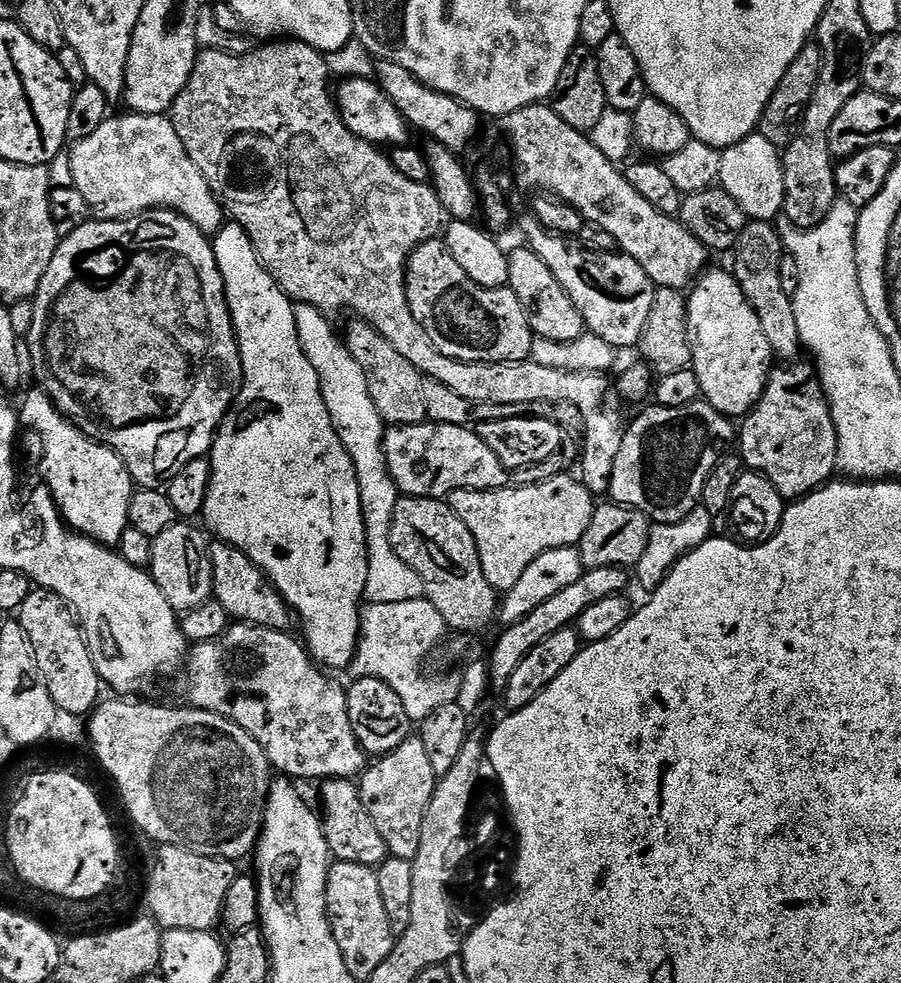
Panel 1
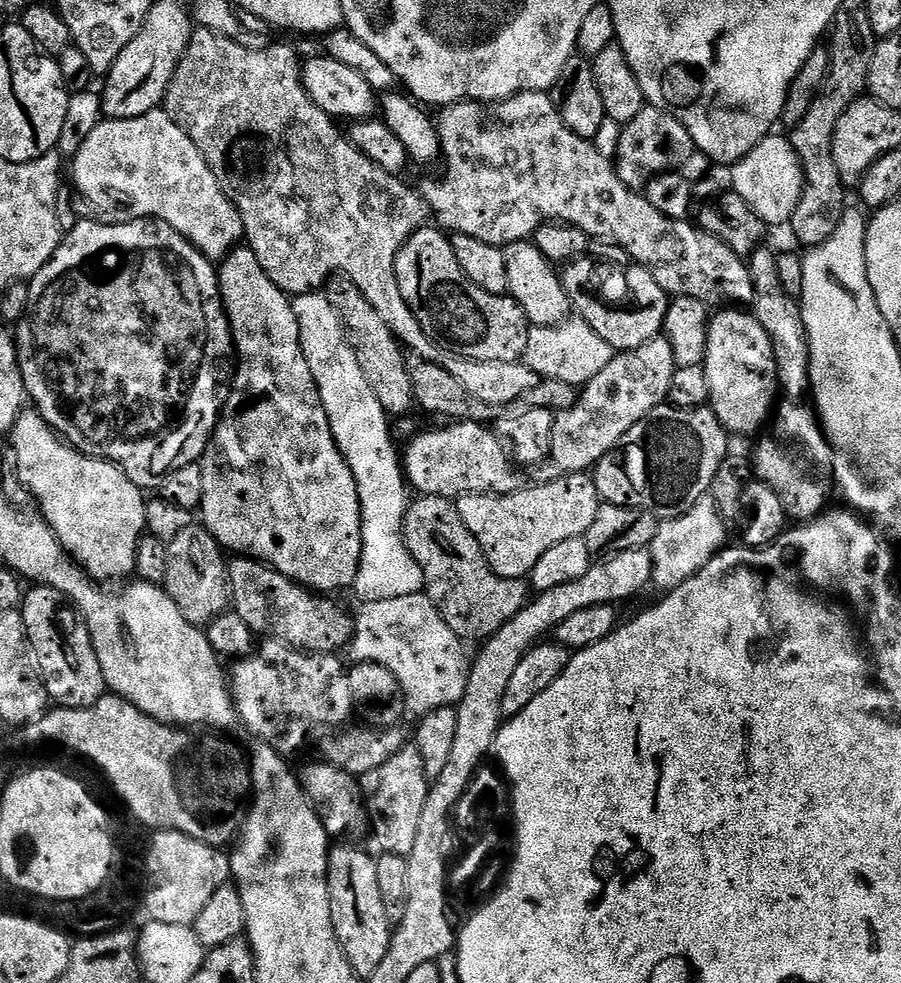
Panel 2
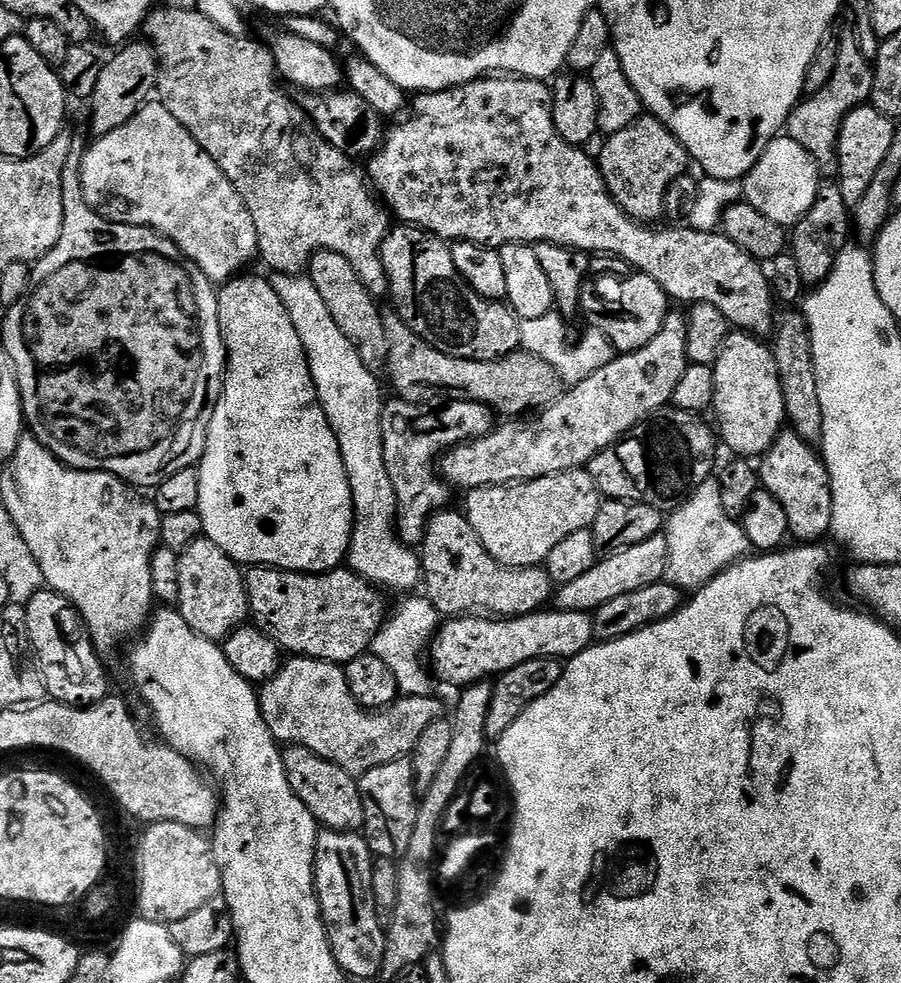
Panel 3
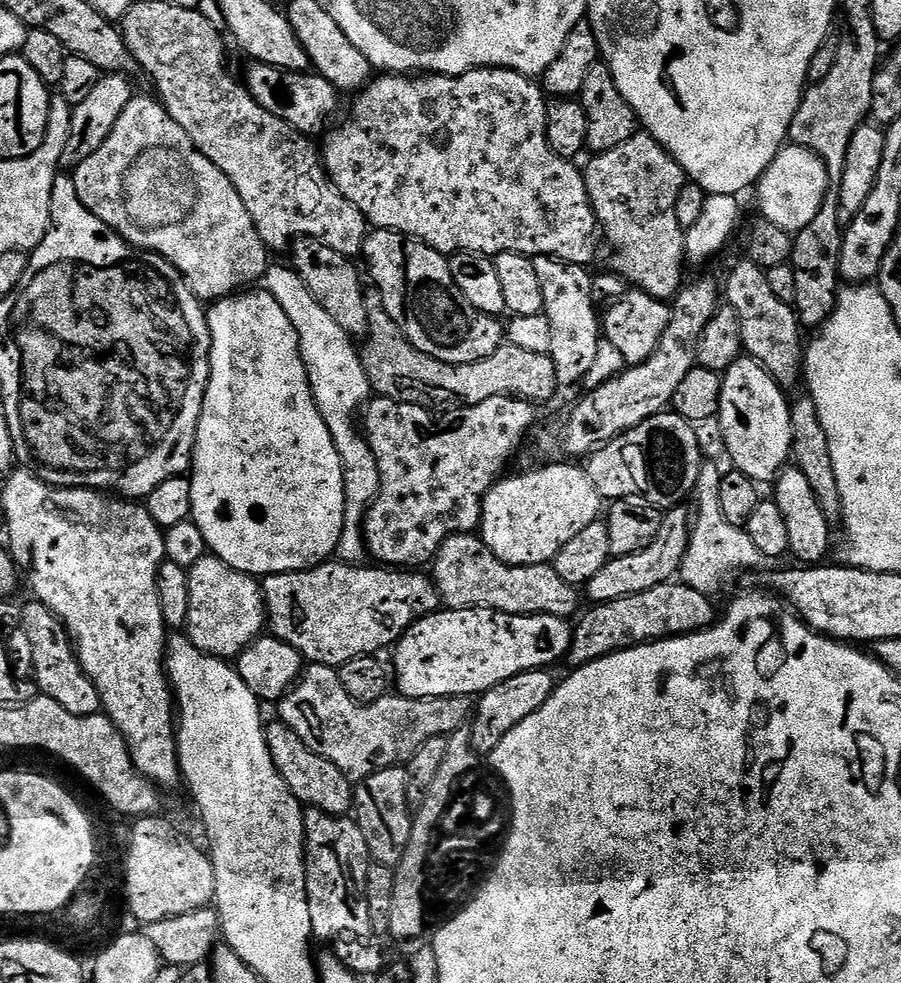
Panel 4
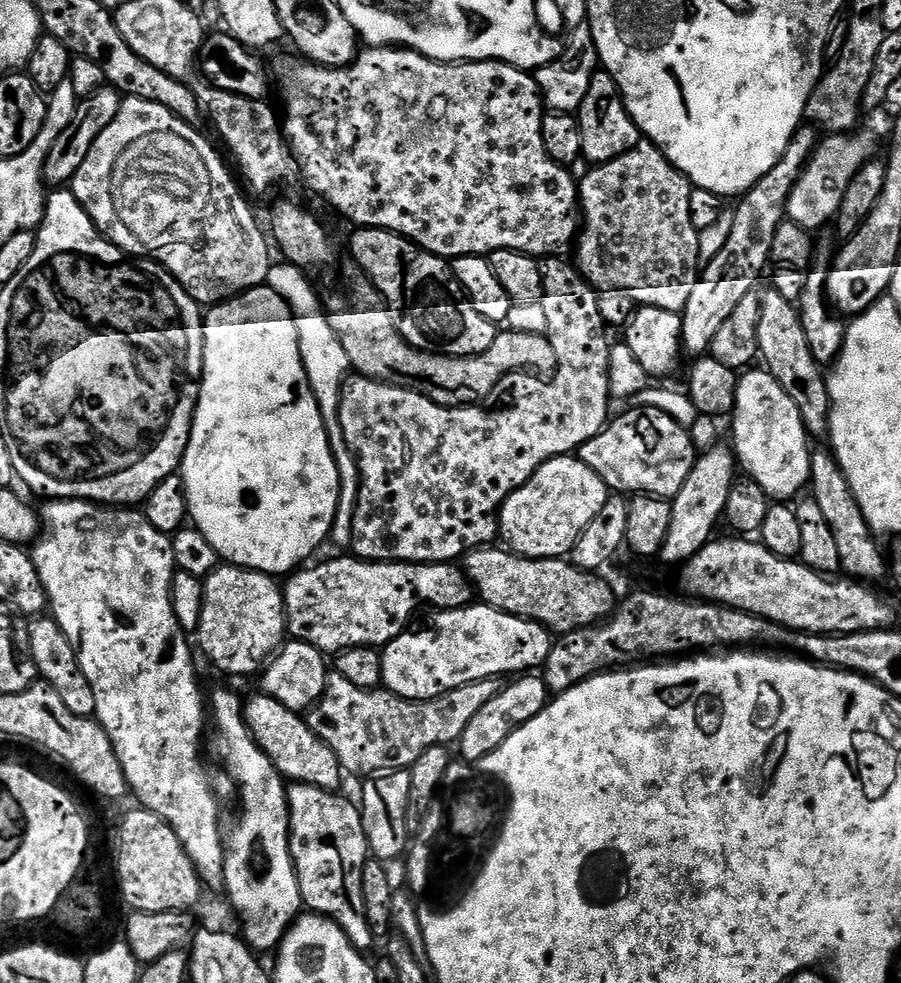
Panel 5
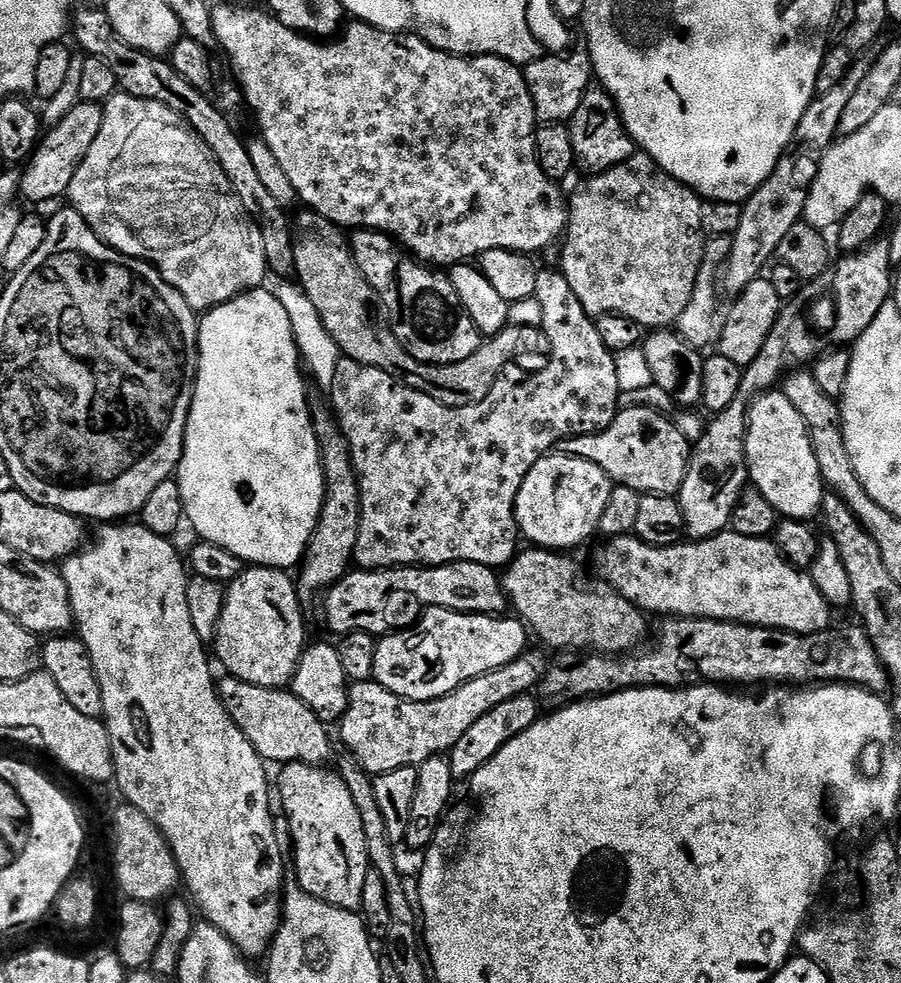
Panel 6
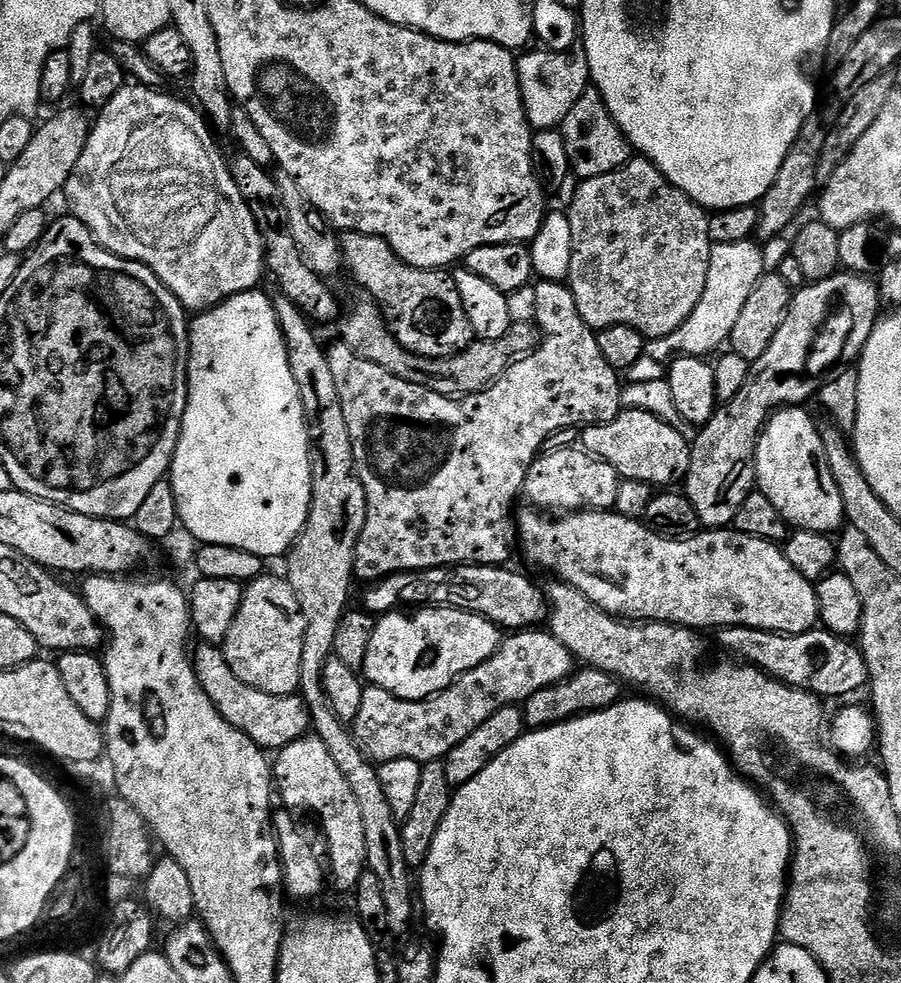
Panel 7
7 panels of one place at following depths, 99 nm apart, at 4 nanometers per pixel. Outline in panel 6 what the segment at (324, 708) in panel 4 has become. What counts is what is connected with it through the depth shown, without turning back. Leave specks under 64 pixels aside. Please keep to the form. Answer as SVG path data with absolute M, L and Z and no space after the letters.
M526 650L514 662L474 678L442 698L434 698L426 702L404 700L401 696L394 695L393 692L375 682L353 683L348 693L348 709L344 717L338 721L340 740L348 747L345 749L367 773L371 768L385 768L387 772L414 768L422 762L426 762L426 758L443 756L451 752L454 742L458 742L458 738L462 738L462 734L466 734L466 730L470 730L470 726L474 726L474 722L478 722L478 718L482 718L482 714L494 710L494 706L506 702L509 698L529 695L539 685L540 680L544 677L546 660L532 651Z

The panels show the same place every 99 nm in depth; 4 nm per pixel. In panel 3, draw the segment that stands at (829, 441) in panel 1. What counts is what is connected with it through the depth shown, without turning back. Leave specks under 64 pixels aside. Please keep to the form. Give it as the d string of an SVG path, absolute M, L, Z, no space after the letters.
M781 431L758 464L758 480L763 491L774 497L786 512L788 531L800 542L820 542L832 530L832 491L828 468L821 453L797 432Z

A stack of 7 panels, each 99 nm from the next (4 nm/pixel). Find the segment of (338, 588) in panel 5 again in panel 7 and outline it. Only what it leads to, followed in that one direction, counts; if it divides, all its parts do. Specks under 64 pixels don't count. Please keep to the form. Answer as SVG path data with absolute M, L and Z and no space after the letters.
M458 564L425 572L399 572L397 576L388 576L365 587L368 589L364 592L362 608L369 614L394 612L401 606L461 608L464 612L486 618L501 630L535 629L547 621L549 614L545 589L535 588L522 573L510 569L491 564Z

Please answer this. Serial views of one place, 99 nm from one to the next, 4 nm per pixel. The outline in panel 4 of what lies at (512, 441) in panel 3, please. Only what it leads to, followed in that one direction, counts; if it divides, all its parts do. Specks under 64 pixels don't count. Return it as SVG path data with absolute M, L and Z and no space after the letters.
M704 276L690 284L681 287L671 301L669 324L652 356L641 364L625 367L617 376L591 389L586 394L589 396L582 397L573 406L561 436L556 428L539 429L540 448L548 458L584 456L599 444L601 447L610 440L623 437L625 432L637 428L651 416L657 416L675 401L678 386L682 386L686 374L690 374L690 370L697 367L700 340L706 326L710 326L710 318L714 318L717 308L722 304L722 292L721 289L720 292L716 289L714 277Z

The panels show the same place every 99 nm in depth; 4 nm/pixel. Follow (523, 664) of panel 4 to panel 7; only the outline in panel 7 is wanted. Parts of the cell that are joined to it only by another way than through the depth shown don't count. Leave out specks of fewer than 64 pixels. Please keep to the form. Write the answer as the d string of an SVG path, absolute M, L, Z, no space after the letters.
M424 606L419 610L397 610L383 613L374 626L374 638L370 638L370 650L366 650L366 662L362 676L373 688L386 690L400 700L424 700L427 696L436 696L456 681L457 676L474 670L482 662L486 662L500 648L501 629L491 624L478 614L464 612L461 608L441 608Z

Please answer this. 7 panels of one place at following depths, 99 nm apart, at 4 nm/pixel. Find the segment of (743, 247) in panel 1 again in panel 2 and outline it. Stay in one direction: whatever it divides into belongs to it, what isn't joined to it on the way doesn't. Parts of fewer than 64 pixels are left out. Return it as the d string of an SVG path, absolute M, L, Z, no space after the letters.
M761 246L747 257L746 263L753 282L754 298L750 311L756 320L770 334L770 342L774 346L774 362L778 388L787 399L800 400L810 392L810 346L806 326L802 322L802 314L797 297L786 294L782 290L782 282L778 278L777 253L771 252L768 246Z

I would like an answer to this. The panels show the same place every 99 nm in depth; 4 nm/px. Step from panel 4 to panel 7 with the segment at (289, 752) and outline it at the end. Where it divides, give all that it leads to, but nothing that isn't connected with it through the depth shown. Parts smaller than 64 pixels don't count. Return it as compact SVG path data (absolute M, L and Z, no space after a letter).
M203 642L197 645L191 653L191 658L198 682L202 690L206 690L206 698L214 702L218 714L222 714L222 718L226 718L230 726L242 730L246 738L250 738L265 750L285 748L298 738L309 735L308 708L299 694L275 696L266 694L266 690L254 690L254 686L246 686L246 682L242 682L242 678L238 678L238 674L230 670L224 657L223 647Z

